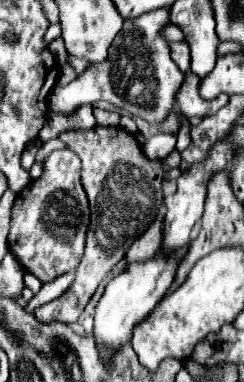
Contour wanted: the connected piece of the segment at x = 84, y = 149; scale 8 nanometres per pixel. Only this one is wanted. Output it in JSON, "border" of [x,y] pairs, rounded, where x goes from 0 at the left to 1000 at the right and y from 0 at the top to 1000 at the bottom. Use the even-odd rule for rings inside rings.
{"border":[[[504,332],[266,343],[242,359],[291,395],[324,406],[340,427],[332,474],[373,531],[373,584],[357,605],[348,668],[316,699],[307,741],[225,788],[143,809],[143,830],[168,846],[250,840],[283,851],[324,835],[422,725],[504,678],[529,641],[643,573],[643,552],[668,547],[668,442],[652,421],[602,416],[561,364]]]}

